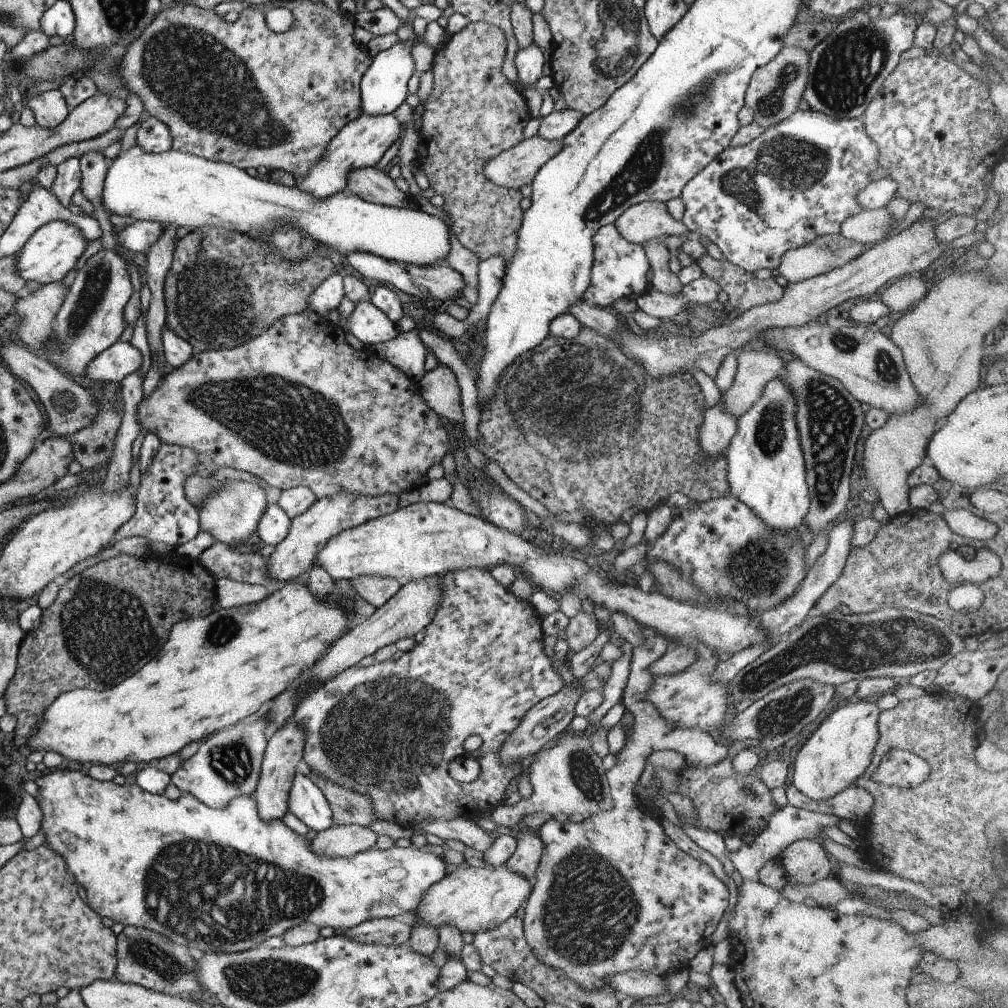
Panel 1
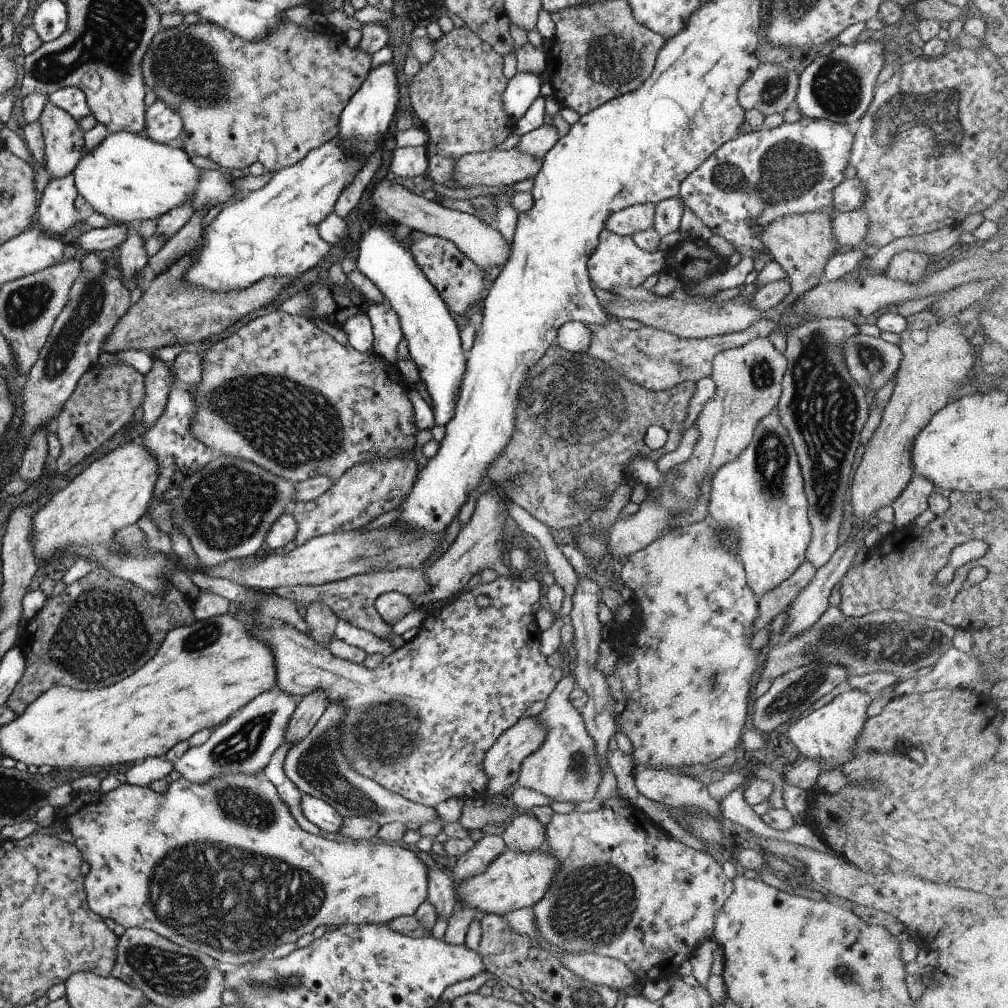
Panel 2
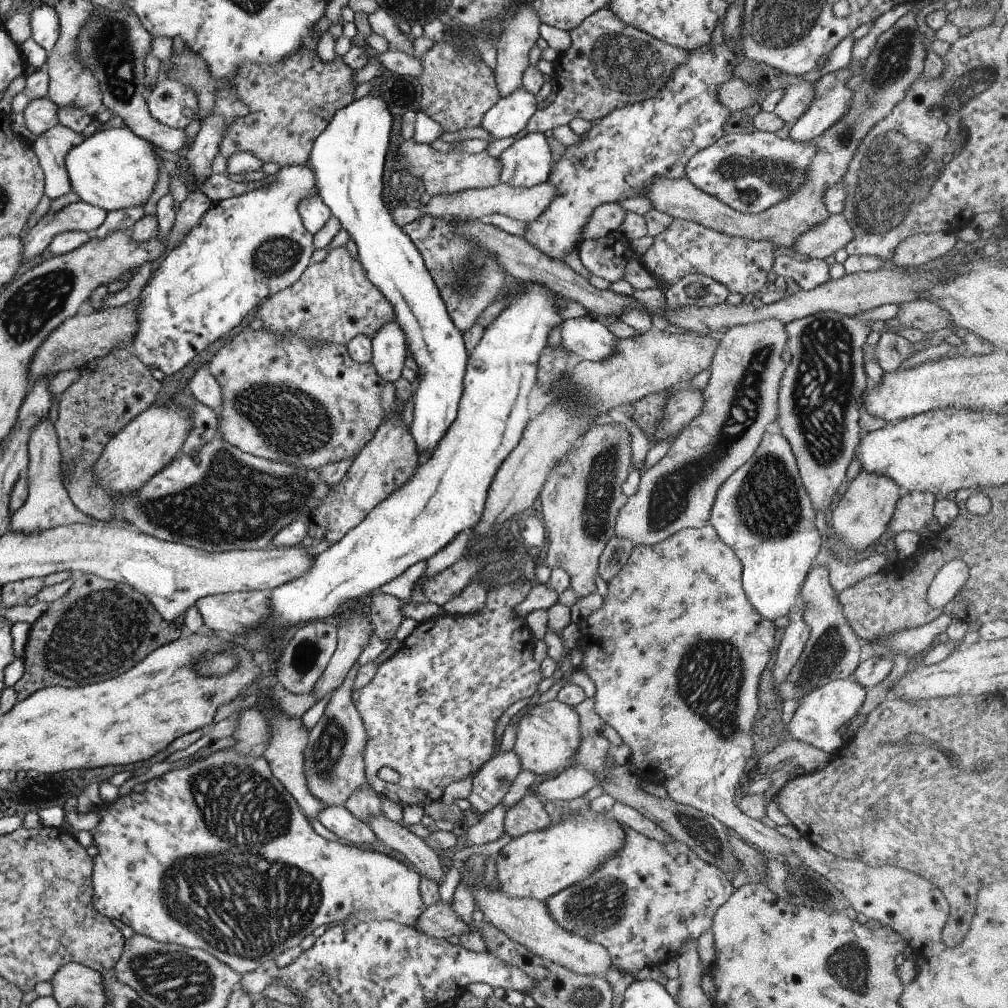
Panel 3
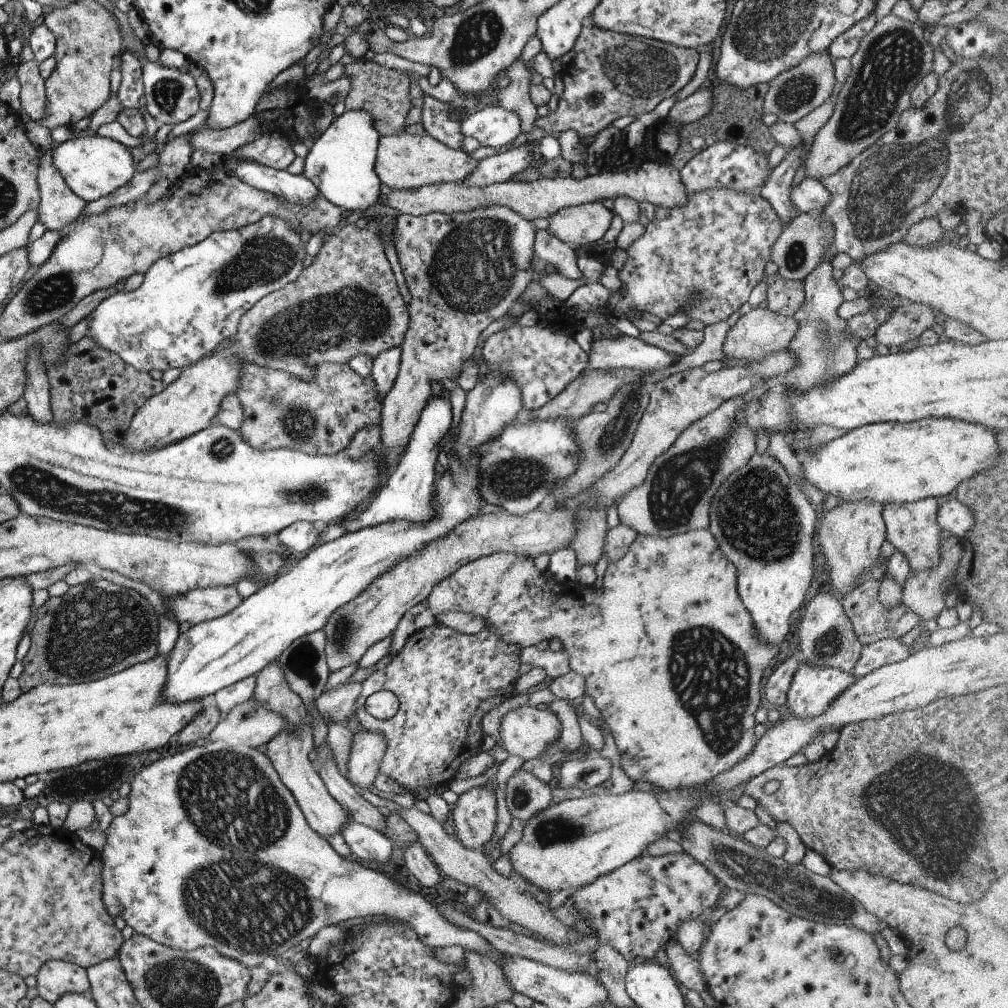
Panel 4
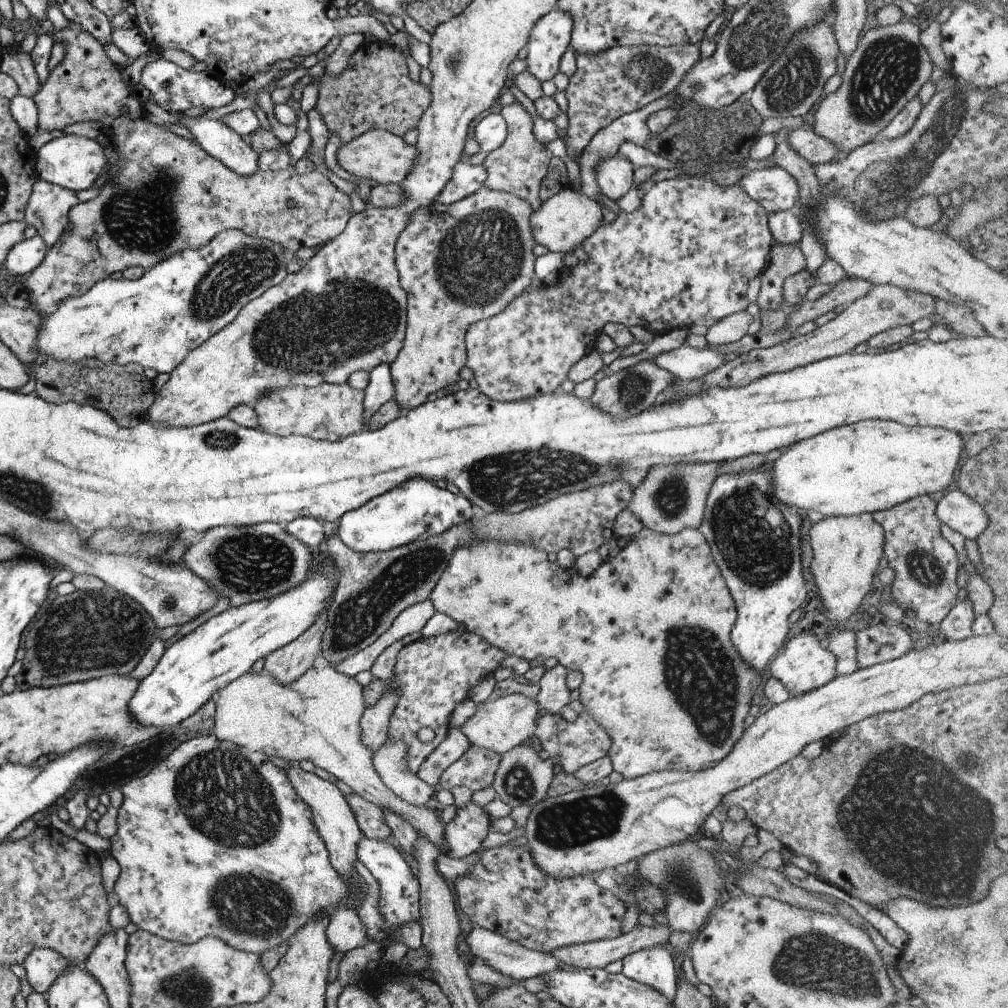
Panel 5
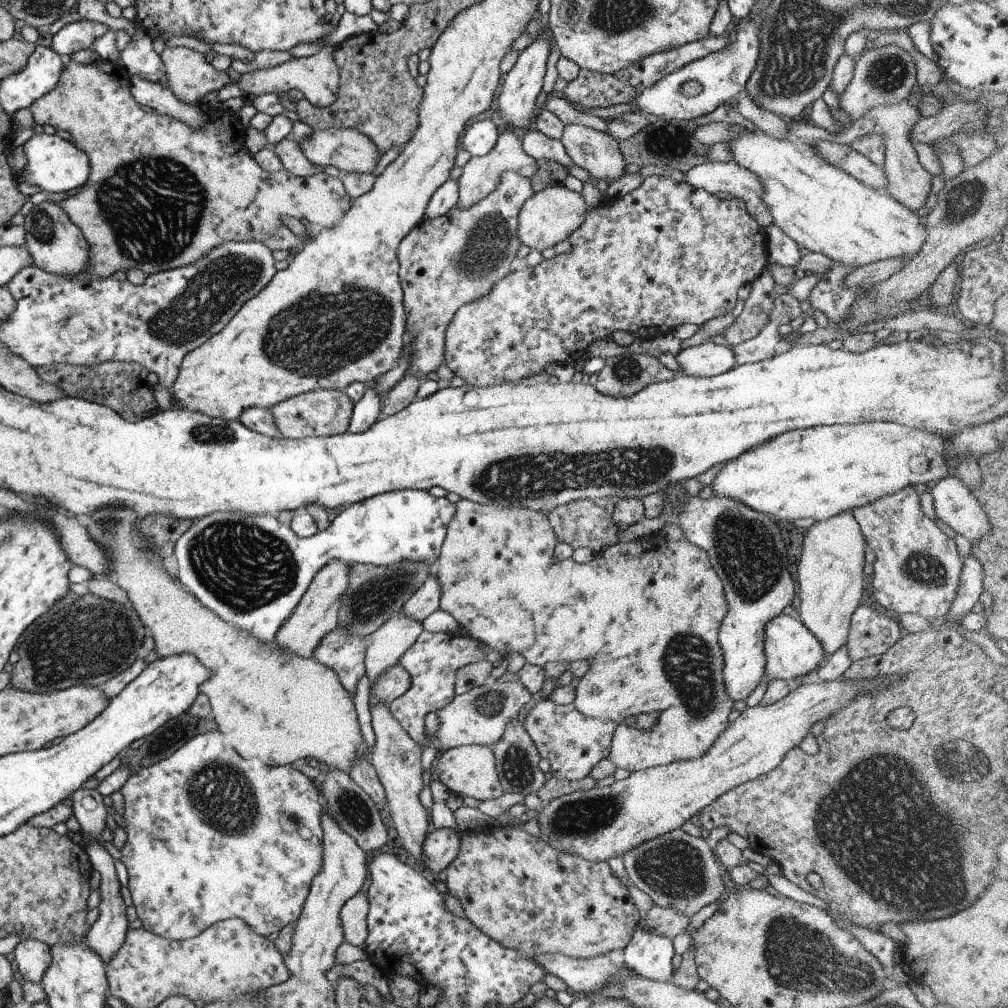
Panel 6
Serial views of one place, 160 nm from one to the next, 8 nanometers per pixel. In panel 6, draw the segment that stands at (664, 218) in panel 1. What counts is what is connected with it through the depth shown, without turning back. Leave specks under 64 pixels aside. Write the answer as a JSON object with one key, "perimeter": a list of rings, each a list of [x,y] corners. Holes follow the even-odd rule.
{"perimeter":[[[563,185],[552,186],[535,192],[527,198],[517,216],[517,239],[520,245],[527,246],[530,250],[541,251],[545,248],[552,248],[565,240],[577,226],[583,222],[583,214],[587,206],[580,193],[571,192]]]}

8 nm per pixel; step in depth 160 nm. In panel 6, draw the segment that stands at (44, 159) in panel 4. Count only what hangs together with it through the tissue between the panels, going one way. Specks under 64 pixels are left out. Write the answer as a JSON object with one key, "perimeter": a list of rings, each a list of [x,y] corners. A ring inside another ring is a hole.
{"perimeter":[[[41,202],[33,206],[24,216],[22,228],[25,232],[25,248],[31,256],[33,267],[59,277],[75,276],[89,269],[89,246],[81,232],[67,220],[59,203]]]}

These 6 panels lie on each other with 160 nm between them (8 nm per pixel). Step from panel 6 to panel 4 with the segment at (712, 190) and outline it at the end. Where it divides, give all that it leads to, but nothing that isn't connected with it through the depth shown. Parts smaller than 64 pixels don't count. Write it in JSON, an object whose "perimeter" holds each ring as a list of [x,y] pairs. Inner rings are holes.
{"perimeter":[[[803,179],[795,188],[790,188],[790,201],[802,213],[821,211],[829,204],[829,191],[815,179]]]}

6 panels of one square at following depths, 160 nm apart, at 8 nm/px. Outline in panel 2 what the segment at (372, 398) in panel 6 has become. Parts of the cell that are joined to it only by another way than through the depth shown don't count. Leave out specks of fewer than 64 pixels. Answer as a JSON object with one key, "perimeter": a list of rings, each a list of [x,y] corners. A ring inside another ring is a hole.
{"perimeter":[[[385,302],[371,304],[365,314],[371,324],[371,353],[390,365],[394,365],[397,362],[397,345],[402,338],[397,314]]]}

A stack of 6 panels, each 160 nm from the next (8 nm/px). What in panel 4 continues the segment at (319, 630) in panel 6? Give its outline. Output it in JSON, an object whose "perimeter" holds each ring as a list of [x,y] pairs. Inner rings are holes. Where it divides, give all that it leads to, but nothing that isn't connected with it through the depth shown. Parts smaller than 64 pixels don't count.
{"perimeter":[[[271,661],[255,675],[255,686],[252,699],[264,709],[278,714],[284,721],[284,729],[278,730],[266,742],[265,754],[271,761],[279,780],[295,799],[299,810],[305,817],[311,830],[322,837],[338,832],[341,825],[351,820],[346,812],[327,792],[323,781],[319,778],[313,763],[309,761],[312,749],[310,716],[304,709],[302,700],[290,689],[286,678],[281,672],[279,663]]]}

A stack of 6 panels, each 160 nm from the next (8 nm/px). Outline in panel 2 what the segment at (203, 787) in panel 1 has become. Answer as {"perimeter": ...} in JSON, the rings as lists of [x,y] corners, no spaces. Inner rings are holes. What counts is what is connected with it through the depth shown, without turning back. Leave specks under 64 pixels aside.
{"perimeter":[[[275,685],[257,694],[243,708],[239,708],[231,718],[215,727],[204,744],[185,750],[185,753],[173,762],[173,770],[188,782],[207,782],[209,778],[217,778],[223,774],[261,774],[274,750],[283,742],[285,726],[289,722],[289,716],[295,711],[297,703],[291,694],[285,694]]]}

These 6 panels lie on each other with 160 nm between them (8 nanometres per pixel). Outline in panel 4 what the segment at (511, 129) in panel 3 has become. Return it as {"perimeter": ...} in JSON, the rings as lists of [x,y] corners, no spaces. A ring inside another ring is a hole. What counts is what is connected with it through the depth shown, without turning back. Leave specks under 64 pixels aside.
{"perimeter":[[[486,104],[459,123],[459,132],[464,137],[473,137],[480,146],[501,148],[522,132],[516,112],[501,105]]]}

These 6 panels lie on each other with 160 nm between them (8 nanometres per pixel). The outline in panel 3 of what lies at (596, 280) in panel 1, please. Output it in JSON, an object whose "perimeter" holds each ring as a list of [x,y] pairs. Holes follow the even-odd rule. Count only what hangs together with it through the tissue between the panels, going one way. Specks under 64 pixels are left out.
{"perimeter":[[[618,232],[605,237],[581,239],[577,256],[581,264],[593,275],[610,283],[623,279],[625,264],[630,260],[627,250],[630,243]]]}

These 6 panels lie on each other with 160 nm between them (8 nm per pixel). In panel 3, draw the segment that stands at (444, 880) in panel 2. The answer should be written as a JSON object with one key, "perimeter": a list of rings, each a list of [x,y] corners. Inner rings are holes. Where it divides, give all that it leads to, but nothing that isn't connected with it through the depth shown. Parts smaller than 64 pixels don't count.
{"perimeter":[[[381,815],[370,817],[367,826],[383,844],[403,854],[421,877],[431,879],[431,882],[439,886],[446,875],[441,869],[437,854],[424,843],[423,839],[399,826],[396,821]]]}

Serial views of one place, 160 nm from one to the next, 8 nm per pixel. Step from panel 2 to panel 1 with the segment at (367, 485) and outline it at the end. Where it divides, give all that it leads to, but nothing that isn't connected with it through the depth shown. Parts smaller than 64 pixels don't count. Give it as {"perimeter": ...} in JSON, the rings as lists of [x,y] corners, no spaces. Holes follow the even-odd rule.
{"perimeter":[[[337,493],[330,497],[315,500],[303,514],[290,520],[288,533],[281,539],[273,552],[266,558],[266,571],[271,580],[285,582],[299,576],[301,572],[309,570],[314,564],[316,554],[325,546],[325,543],[341,531],[372,521],[377,517],[391,514],[398,509],[397,495],[384,494],[376,497],[363,497],[362,495],[348,495]]]}

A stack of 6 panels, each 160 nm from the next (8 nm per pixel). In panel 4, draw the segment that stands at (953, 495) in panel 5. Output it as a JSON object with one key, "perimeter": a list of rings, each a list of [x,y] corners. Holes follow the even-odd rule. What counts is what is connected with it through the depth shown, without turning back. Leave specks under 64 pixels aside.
{"perimeter":[[[957,499],[949,500],[937,507],[936,521],[940,530],[961,539],[975,524],[972,512]]]}

